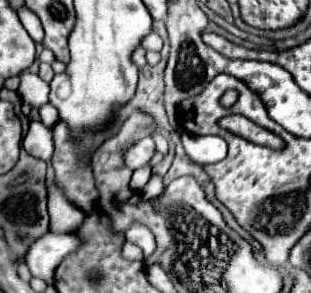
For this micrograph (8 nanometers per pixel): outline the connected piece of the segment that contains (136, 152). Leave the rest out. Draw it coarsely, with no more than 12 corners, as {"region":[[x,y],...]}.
{"region":[[151,137],[140,139],[124,151],[130,169],[142,167],[154,153]]}

